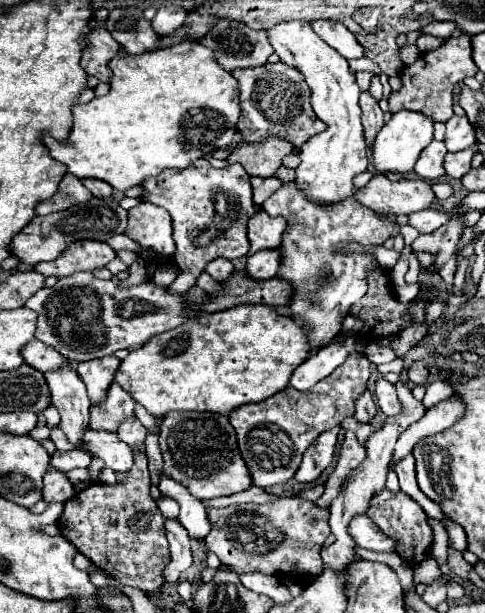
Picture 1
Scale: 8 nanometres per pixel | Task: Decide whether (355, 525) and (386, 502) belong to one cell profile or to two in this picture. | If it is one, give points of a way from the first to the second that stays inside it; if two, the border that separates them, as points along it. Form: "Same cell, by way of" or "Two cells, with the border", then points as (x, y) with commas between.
Two cells, with the border (366, 514), (371, 518), (371, 521), (374, 521), (375, 525), (379, 526), (379, 529), (384, 534), (390, 535), (399, 543)

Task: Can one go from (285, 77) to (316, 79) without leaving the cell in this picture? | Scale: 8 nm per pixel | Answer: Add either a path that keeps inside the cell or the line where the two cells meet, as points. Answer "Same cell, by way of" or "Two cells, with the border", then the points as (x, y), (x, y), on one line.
Two cells, with the border (281, 61), (302, 73), (306, 84), (308, 84), (311, 90), (312, 108), (316, 116), (327, 126), (326, 130), (312, 136), (299, 149)

